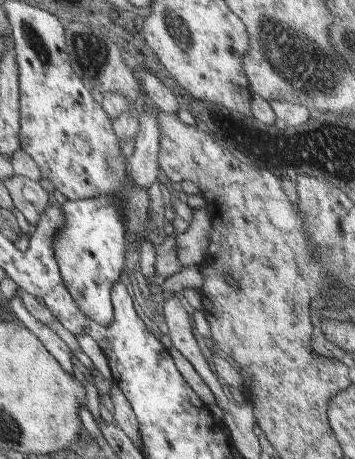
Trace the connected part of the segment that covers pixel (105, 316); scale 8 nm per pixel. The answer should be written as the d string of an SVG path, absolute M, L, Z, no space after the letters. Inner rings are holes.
M111 196L67 201L61 206L64 228L54 236L52 247L62 281L78 306L81 321L107 325L113 315L111 291L123 268L125 226L117 200Z

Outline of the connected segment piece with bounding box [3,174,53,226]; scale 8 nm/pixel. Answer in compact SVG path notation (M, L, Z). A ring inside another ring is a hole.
M14 174L13 177L3 181L11 197L14 208L24 216L31 226L36 226L45 207L53 203L51 194L41 188L38 181Z

